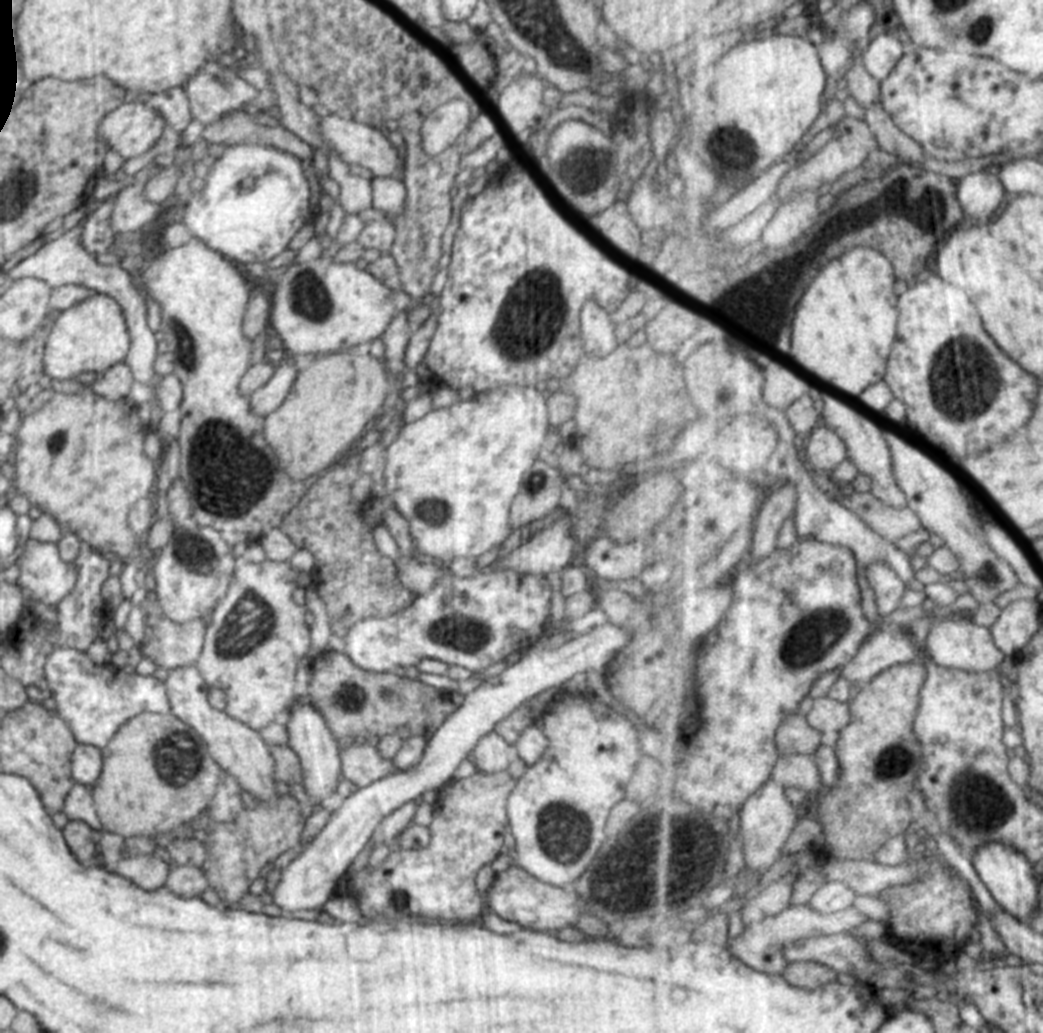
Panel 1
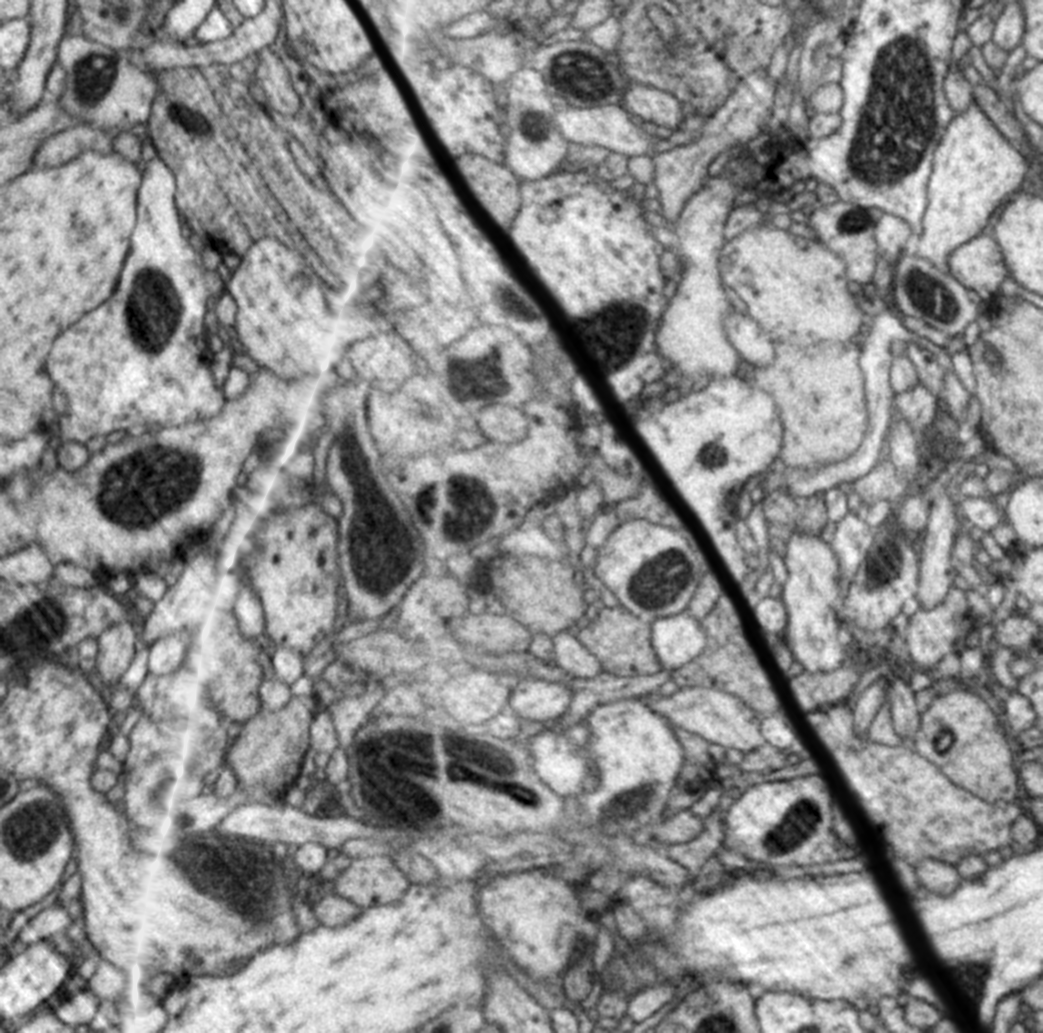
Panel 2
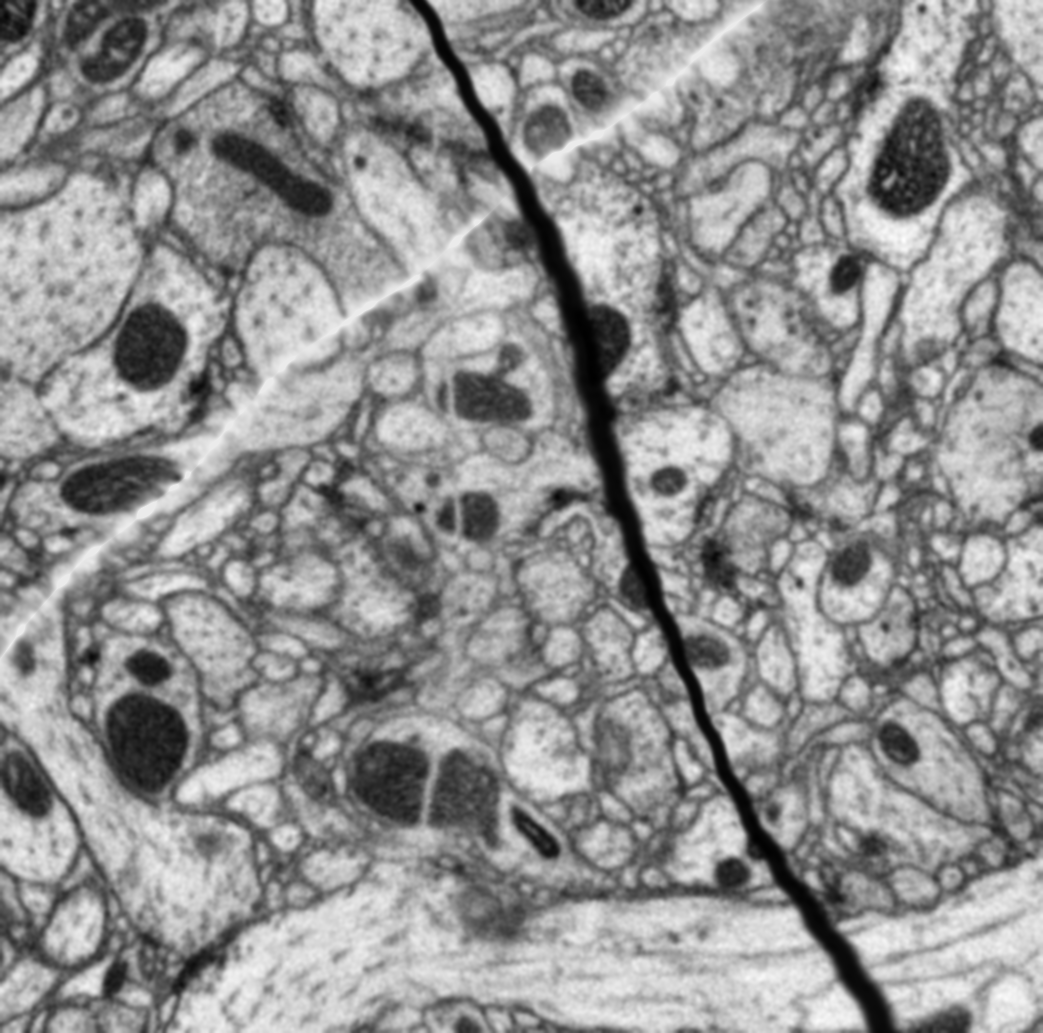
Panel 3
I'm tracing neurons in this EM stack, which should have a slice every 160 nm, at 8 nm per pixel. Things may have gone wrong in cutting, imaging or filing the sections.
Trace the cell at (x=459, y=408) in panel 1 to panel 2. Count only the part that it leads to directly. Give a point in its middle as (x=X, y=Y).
(x=692, y=457)

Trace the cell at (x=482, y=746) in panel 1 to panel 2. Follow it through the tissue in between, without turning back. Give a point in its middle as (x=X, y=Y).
(x=680, y=640)

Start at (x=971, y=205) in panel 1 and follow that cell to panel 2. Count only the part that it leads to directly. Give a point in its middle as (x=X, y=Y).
(x=144, y=353)

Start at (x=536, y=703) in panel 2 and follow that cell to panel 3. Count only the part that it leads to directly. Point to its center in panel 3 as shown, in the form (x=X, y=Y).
(x=565, y=692)

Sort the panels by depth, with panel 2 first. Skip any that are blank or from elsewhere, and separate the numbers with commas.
2, 3, 1

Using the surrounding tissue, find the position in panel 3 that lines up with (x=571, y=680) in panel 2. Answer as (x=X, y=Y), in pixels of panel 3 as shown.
(x=569, y=675)

